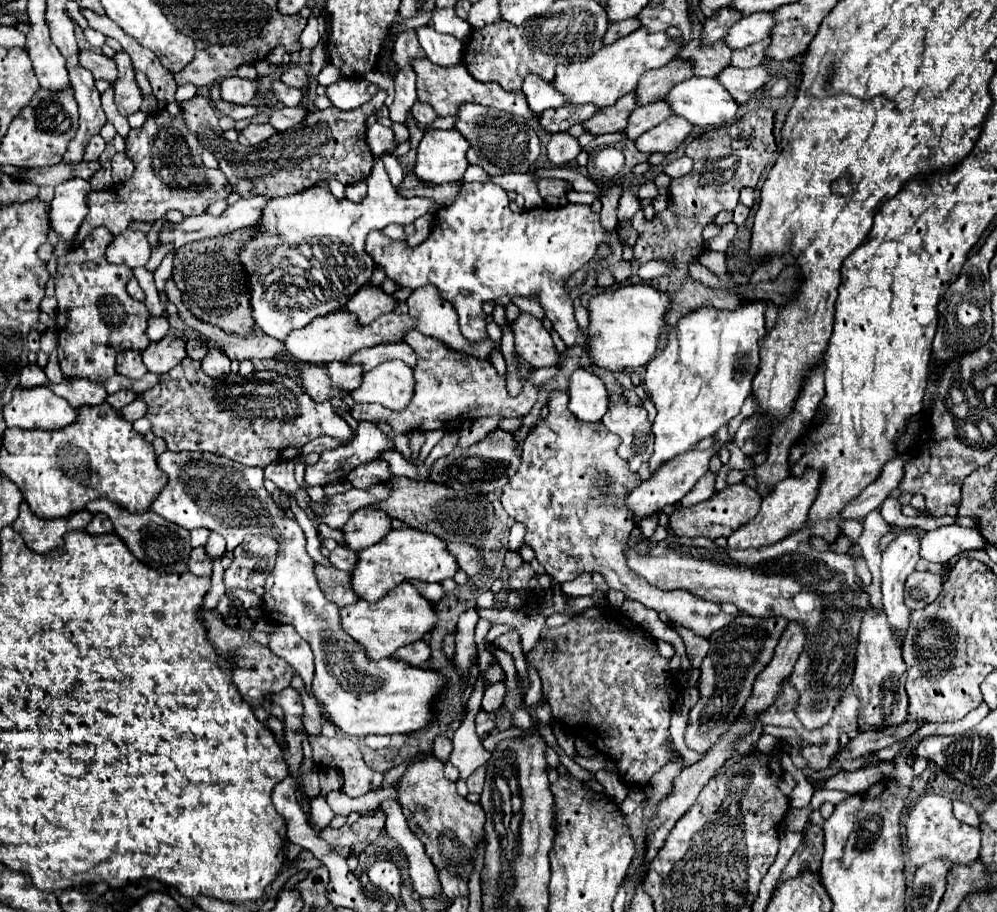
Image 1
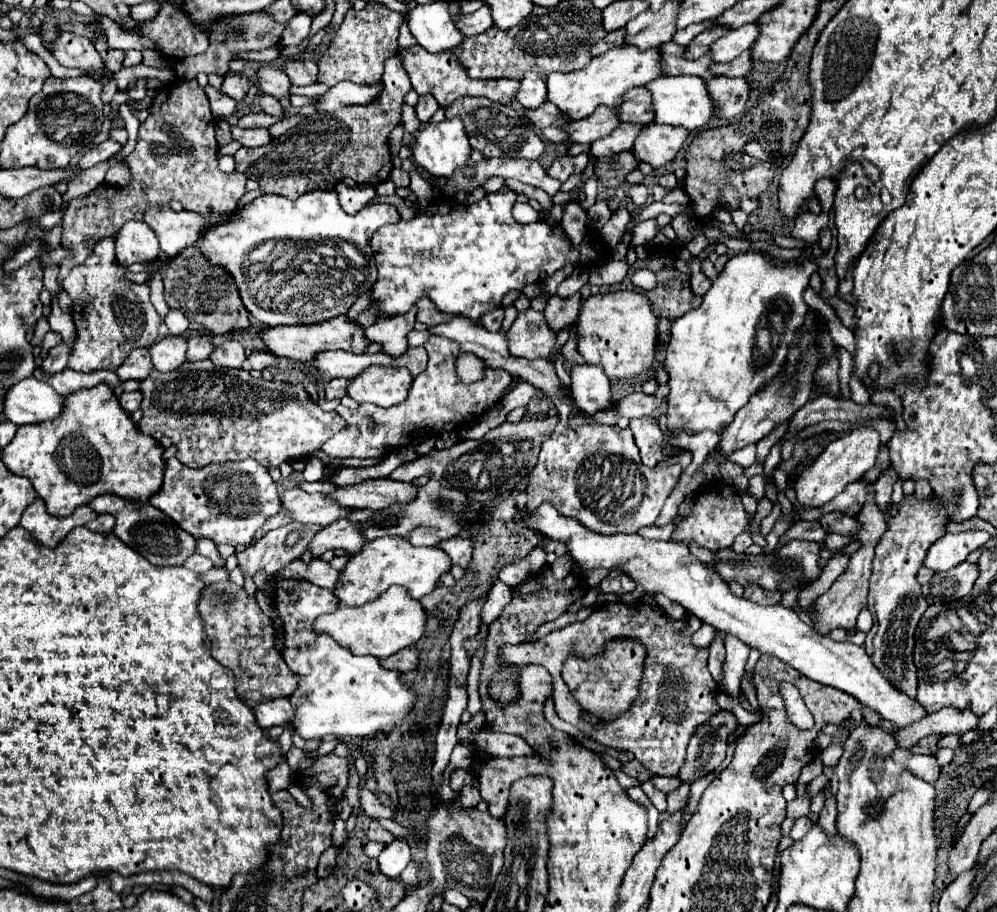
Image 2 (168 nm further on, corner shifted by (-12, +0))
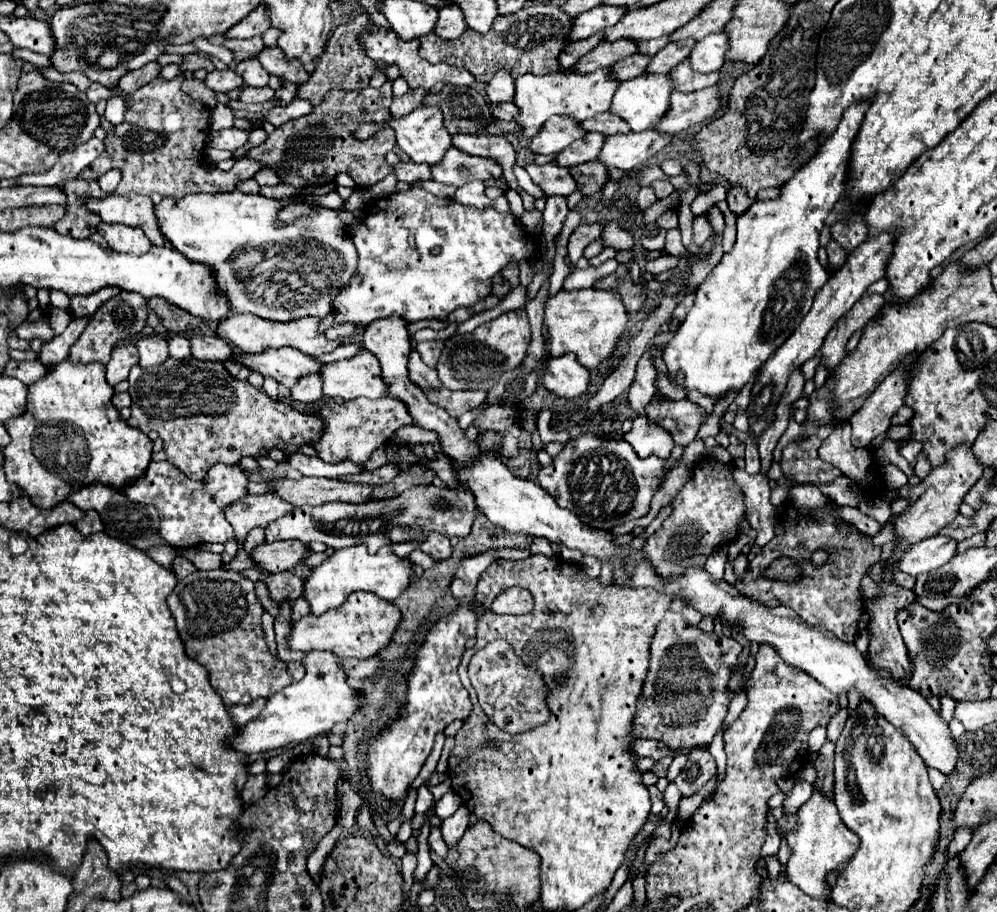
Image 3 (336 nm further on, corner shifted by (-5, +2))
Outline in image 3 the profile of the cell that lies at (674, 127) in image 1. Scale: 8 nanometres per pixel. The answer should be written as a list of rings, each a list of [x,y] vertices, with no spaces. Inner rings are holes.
[[[656,130],[608,136],[604,142],[604,148],[600,150],[598,160],[608,168],[620,168],[620,170],[630,172],[630,170],[640,168],[658,150],[662,150],[670,140],[672,136],[666,136]]]

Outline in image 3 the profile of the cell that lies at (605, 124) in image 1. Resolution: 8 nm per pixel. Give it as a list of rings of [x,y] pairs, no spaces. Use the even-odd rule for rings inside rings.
[[[552,116],[550,120],[544,122],[544,128],[530,140],[530,150],[534,154],[558,154],[562,152],[566,146],[570,146],[574,140],[582,138],[586,132],[580,130],[580,124],[568,116]]]

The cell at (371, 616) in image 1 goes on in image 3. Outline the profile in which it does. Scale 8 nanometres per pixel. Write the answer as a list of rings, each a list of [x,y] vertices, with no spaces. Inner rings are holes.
[[[354,592],[348,600],[334,610],[328,610],[320,616],[302,616],[292,624],[288,636],[288,648],[310,652],[310,650],[328,650],[338,658],[370,658],[376,656],[392,638],[400,624],[400,610],[388,602],[380,600],[370,592]]]

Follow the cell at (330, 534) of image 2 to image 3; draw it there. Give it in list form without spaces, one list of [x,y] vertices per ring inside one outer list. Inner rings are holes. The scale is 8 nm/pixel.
[[[286,540],[286,542],[272,542],[272,544],[260,544],[250,552],[250,558],[254,564],[258,564],[262,570],[270,574],[278,574],[284,570],[292,570],[298,562],[306,558],[306,544],[298,540]]]

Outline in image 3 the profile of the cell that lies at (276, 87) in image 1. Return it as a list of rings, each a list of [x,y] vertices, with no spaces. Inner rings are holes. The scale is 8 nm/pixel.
[[[240,62],[236,66],[236,74],[240,74],[250,86],[266,86],[270,78],[270,74],[262,68],[260,62]]]

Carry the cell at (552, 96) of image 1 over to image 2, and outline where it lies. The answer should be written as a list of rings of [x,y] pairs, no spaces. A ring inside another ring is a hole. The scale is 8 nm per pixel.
[[[527,72],[521,82],[521,88],[517,92],[517,102],[523,104],[525,108],[535,108],[535,106],[541,106],[543,102],[547,102],[545,80],[541,80],[535,72]]]

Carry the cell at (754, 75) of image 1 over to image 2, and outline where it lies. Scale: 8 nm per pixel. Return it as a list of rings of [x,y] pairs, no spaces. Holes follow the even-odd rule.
[[[715,76],[711,82],[707,82],[707,90],[711,98],[717,100],[719,110],[723,110],[725,120],[733,120],[743,114],[745,104],[749,100],[749,82],[747,78],[727,78],[727,76]]]

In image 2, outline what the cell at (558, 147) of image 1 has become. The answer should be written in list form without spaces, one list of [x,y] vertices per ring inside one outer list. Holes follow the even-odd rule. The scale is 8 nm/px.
[[[563,154],[563,156],[555,158],[555,162],[553,162],[551,168],[547,170],[547,174],[551,174],[553,178],[565,182],[573,172],[581,172],[581,170],[585,170],[587,162],[589,162],[589,156],[587,156],[587,154],[577,154],[577,156]]]

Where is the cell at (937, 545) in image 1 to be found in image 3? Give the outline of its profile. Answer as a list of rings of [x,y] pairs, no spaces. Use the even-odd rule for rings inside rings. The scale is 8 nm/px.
[[[936,534],[930,536],[928,540],[920,540],[908,552],[904,552],[904,556],[900,556],[898,570],[918,576],[922,572],[930,572],[944,566],[946,562],[952,560],[954,554],[956,554],[956,540]]]

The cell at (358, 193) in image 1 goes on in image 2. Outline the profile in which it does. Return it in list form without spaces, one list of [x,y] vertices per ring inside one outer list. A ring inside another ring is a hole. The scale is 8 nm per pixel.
[[[339,182],[339,186],[335,186],[335,190],[339,192],[339,202],[343,206],[343,210],[347,214],[355,214],[361,208],[365,208],[369,204],[371,198],[377,196],[375,186],[351,186],[347,188],[343,182]]]

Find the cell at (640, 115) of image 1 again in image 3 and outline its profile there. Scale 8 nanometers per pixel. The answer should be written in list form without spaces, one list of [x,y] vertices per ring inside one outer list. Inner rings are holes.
[[[590,132],[584,138],[572,142],[568,148],[564,148],[556,156],[556,164],[564,166],[564,168],[570,168],[570,166],[576,166],[576,164],[584,164],[584,162],[596,160],[596,156],[598,156],[604,140],[606,140],[604,136],[600,136],[596,132]]]

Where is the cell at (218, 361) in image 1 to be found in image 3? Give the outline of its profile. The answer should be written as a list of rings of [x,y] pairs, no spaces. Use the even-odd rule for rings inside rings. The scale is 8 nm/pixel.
[[[194,334],[190,336],[190,348],[192,356],[196,360],[218,360],[226,362],[228,356],[232,354],[232,348],[226,340],[218,336],[204,336],[204,334]]]

